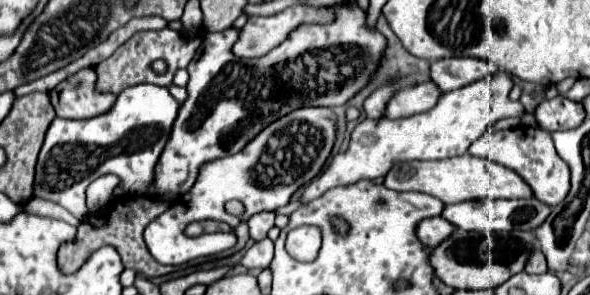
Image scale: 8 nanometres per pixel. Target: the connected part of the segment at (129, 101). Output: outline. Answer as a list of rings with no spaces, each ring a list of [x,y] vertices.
[[[137,84],[123,90],[111,112],[89,120],[55,118],[47,130],[37,160],[35,194],[61,204],[73,216],[85,218],[87,186],[101,174],[117,174],[125,192],[145,194],[153,184],[153,168],[169,142],[179,104],[169,88],[155,84]]]

